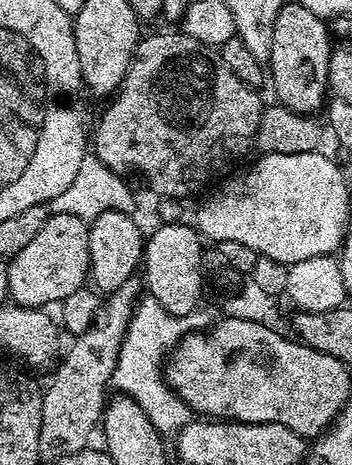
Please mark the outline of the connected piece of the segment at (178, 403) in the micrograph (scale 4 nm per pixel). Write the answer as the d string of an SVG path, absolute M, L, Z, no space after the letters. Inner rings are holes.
M150 298L140 299L135 305L135 312L131 315L131 324L127 327L123 339L119 361L111 375L111 384L119 387L118 391L122 395L132 396L137 406L145 410L149 422L153 422L153 426L161 434L178 433L179 429L191 423L193 419L191 407L167 387L163 366L171 349L184 336L200 327L197 317L195 314L174 316L165 311L157 301Z

